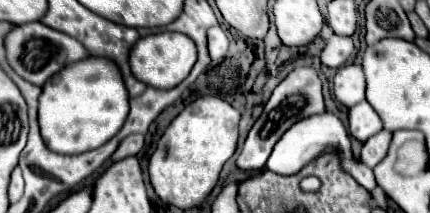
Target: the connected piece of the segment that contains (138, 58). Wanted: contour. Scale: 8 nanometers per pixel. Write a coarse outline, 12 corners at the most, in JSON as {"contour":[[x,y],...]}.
{"contour":[[160,32],[130,52],[134,76],[172,88],[198,52],[190,36]]}

